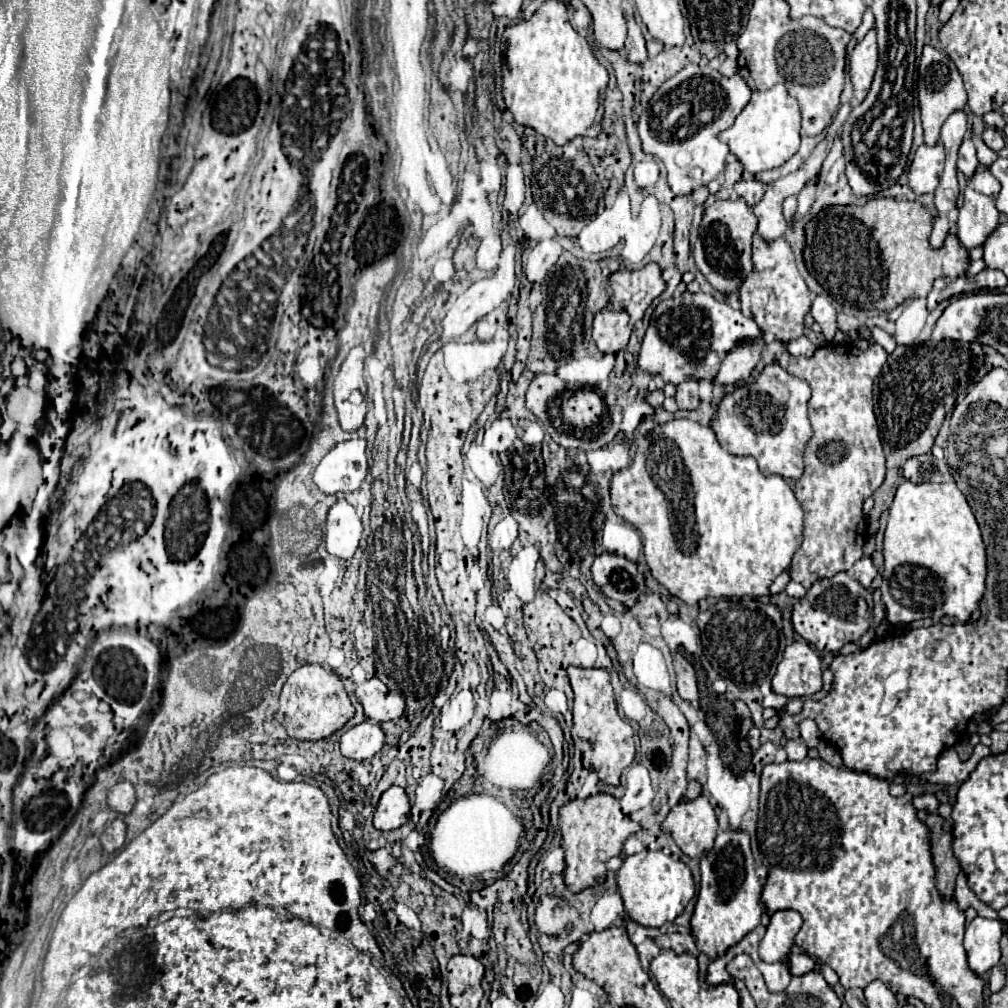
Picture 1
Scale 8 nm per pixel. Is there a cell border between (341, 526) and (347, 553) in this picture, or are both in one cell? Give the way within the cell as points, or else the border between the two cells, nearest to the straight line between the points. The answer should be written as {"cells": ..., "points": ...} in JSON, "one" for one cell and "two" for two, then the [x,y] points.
{"cells":"one","points":[[345,539]]}

